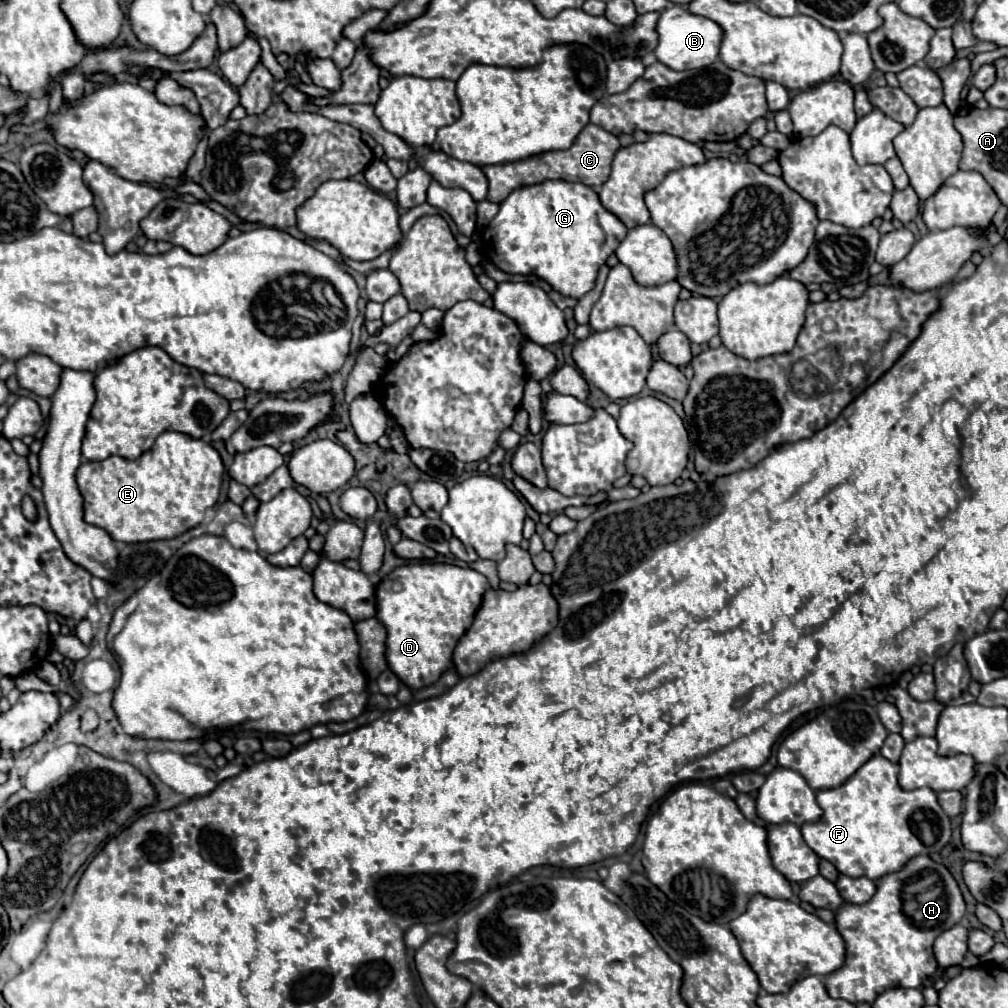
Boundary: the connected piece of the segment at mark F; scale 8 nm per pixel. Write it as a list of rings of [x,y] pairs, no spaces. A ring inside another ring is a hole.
[[[876,754],[842,786],[830,790],[818,790],[816,800],[824,810],[824,814],[818,822],[808,822],[800,828],[806,844],[820,858],[834,864],[840,874],[852,878],[866,876],[870,880],[878,880],[886,874],[902,870],[914,856],[940,852],[950,842],[952,828],[950,828],[948,814],[938,804],[936,792],[930,788],[916,788],[910,792],[902,790],[896,778],[898,778],[898,764],[882,758],[882,754]]]

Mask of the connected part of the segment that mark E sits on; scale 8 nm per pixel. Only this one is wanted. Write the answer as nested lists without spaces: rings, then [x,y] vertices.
[[[162,432],[154,446],[136,460],[122,456],[110,456],[102,462],[82,462],[76,472],[78,490],[84,498],[84,520],[88,524],[104,528],[114,540],[126,544],[176,538],[186,530],[198,526],[204,520],[208,508],[212,508],[220,494],[224,466],[220,454],[204,440],[194,440],[182,432]]]

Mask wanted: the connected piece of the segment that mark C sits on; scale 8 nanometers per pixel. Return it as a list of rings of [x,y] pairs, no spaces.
[[[588,124],[576,138],[576,142],[572,144],[572,148],[568,150],[558,150],[558,152],[544,152],[538,156],[532,156],[528,160],[520,160],[520,162],[510,162],[510,164],[496,164],[496,166],[484,166],[484,174],[488,176],[490,182],[490,192],[488,192],[488,200],[500,204],[512,190],[520,188],[520,186],[530,186],[530,184],[540,184],[546,180],[566,180],[566,182],[582,182],[586,186],[594,186],[600,188],[608,176],[610,176],[610,168],[612,168],[612,158],[614,154],[620,150],[620,140],[610,134],[608,130],[602,130],[600,126]]]

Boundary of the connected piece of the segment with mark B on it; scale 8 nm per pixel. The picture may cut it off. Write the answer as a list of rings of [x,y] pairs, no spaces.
[[[674,4],[660,14],[656,30],[660,38],[658,38],[658,46],[654,54],[658,62],[666,64],[672,70],[692,70],[692,68],[710,66],[718,58],[720,44],[724,38],[722,28],[714,20],[692,14],[686,6],[680,6],[680,4]]]

